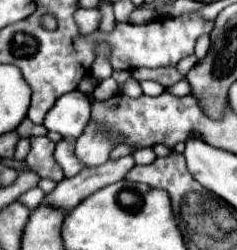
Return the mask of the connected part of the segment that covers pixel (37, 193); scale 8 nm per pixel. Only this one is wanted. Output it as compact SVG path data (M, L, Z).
M32 188L32 190L28 190L26 194L22 194L22 196L18 198L18 202L24 202L24 206L26 206L28 210L36 210L36 208L44 202L44 192L42 192L40 188Z

